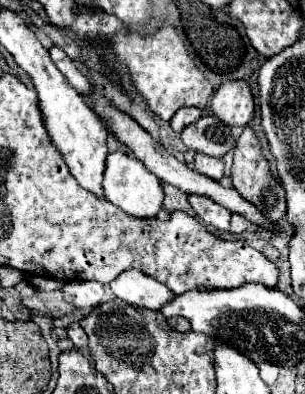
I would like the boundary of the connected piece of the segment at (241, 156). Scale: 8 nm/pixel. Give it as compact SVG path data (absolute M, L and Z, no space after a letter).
M247 126L243 130L243 134L239 136L239 142L235 146L233 168L231 168L231 184L247 202L251 202L257 210L261 210L271 224L279 224L283 220L285 210L287 210L285 192L281 190L281 186L277 186L277 180L271 176L269 162L265 160L263 150L261 150L261 140L251 130L251 126Z

